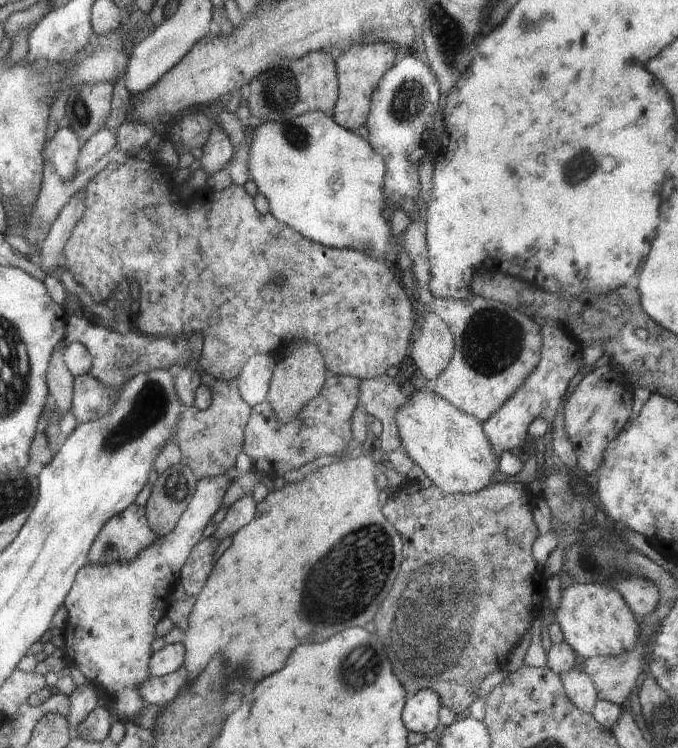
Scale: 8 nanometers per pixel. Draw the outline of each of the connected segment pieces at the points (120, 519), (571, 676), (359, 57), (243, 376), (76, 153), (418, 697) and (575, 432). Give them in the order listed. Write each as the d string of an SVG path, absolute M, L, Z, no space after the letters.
M134 502L122 514L112 518L107 526L100 533L99 540L92 547L90 564L100 564L108 566L118 564L118 562L132 562L147 548L154 545L158 537L156 531L152 530L151 519L149 518L147 507L140 506Z
M578 666L565 673L562 679L566 693L575 706L579 710L586 712L586 714L588 712L591 713L594 704L599 699L594 686L594 680L590 680L590 676L579 670Z
M360 44L350 46L346 52L342 52L336 60L339 71L340 96L339 104L336 105L333 118L341 127L346 130L356 130L367 124L367 117L370 114L371 97L379 82L394 66L396 50L391 44Z
M274 355L251 357L242 372L235 378L242 400L253 407L267 400L268 384L274 368Z
M60 125L54 140L44 150L44 159L50 160L56 174L64 180L74 179L80 171L83 143L76 130Z
M422 689L408 699L408 710L404 710L404 722L408 722L408 730L412 732L432 732L438 726L438 710L440 700L438 693Z
M603 354L564 404L564 430L574 446L577 465L592 475L602 464L607 446L619 436L632 414L634 390L621 371L619 364Z

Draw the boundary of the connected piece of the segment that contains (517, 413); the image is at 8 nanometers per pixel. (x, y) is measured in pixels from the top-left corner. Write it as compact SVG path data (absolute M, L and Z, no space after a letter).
M553 318L543 320L542 325L544 348L539 366L524 382L523 388L484 423L496 458L500 458L507 451L512 452L515 449L520 451L526 442L528 427L536 418L544 418L548 424L552 424L570 380L576 374L580 374L580 370L584 370L584 347L581 344L581 336L576 332L570 333L564 324L556 322Z

